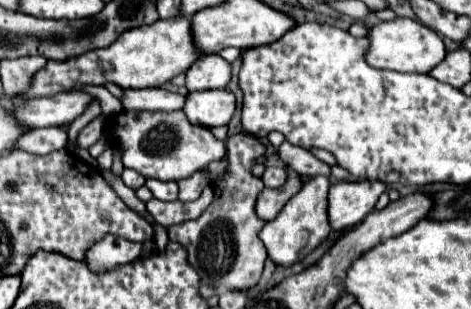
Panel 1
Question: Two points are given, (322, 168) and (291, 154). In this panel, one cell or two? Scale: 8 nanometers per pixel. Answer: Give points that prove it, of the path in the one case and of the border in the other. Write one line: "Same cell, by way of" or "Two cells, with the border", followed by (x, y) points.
Same cell, by way of (320, 166)

